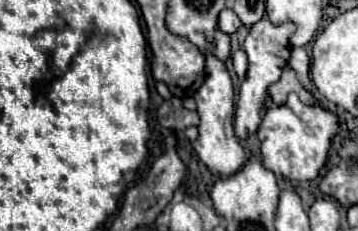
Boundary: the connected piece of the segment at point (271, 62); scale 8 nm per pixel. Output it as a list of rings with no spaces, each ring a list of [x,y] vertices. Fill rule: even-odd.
[[[264,17],[262,21],[258,21],[250,29],[250,33],[244,41],[244,49],[246,49],[246,55],[248,55],[248,73],[246,73],[246,79],[242,81],[238,109],[236,109],[236,115],[234,115],[234,133],[240,141],[246,139],[248,135],[256,133],[256,129],[258,129],[260,113],[262,113],[262,107],[264,107],[264,101],[266,101],[266,95],[268,95],[268,87],[270,87],[270,83],[276,83],[280,79],[282,67],[288,63],[288,57],[290,57],[288,37],[292,33],[294,33],[294,23],[284,23],[282,27],[274,27]]]

